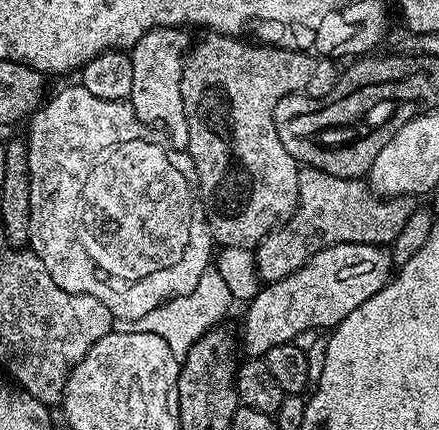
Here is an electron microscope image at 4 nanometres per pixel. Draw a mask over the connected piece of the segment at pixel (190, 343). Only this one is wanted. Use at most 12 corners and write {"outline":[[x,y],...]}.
{"outline":[[210,266],[190,294],[173,296],[121,332],[158,334],[177,358],[234,305]]}

